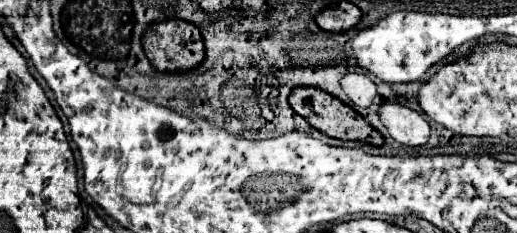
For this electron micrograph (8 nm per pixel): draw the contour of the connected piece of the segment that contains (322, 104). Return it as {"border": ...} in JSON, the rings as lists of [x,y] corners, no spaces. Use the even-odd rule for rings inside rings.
{"border":[[[298,87],[290,93],[290,105],[292,109],[302,115],[314,129],[342,139],[342,141],[362,141],[374,147],[382,147],[384,145],[384,137],[380,135],[380,131],[376,131],[360,113],[356,113],[350,105],[342,103],[340,99],[334,99],[330,93],[320,91],[320,89],[312,89],[312,87]]]}

